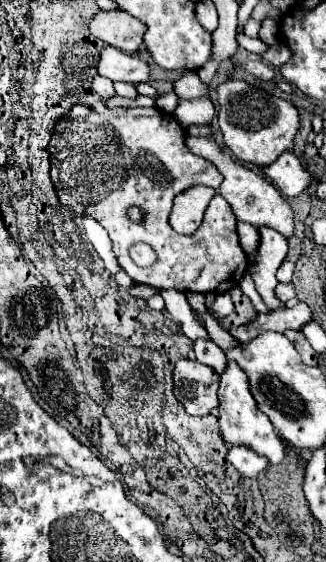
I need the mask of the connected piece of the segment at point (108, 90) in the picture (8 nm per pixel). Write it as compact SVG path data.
M96 76L94 82L92 82L92 86L94 86L94 90L96 90L102 98L110 98L110 96L116 94L116 92L114 92L114 84L112 84L108 78L104 78L104 76Z

